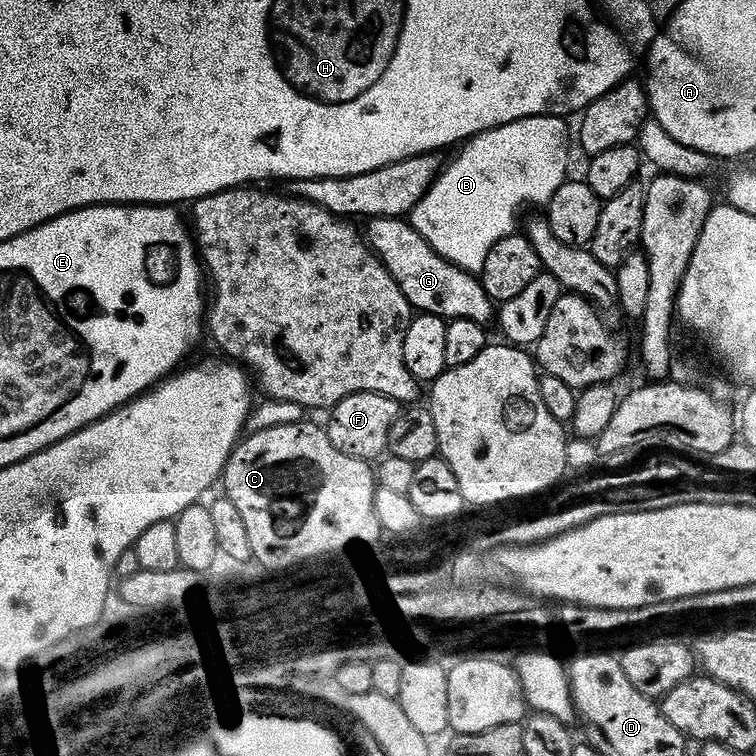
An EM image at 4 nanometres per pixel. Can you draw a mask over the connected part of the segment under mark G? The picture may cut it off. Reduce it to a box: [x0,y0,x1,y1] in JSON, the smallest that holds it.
[362,216,494,325]

